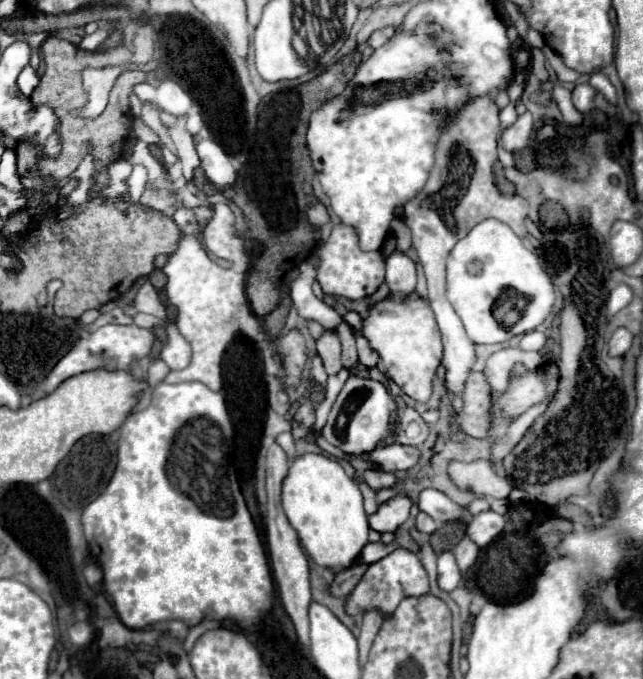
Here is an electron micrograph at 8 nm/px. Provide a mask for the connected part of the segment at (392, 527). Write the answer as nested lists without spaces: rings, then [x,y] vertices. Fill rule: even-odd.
[[[397,495],[379,505],[379,509],[369,515],[369,527],[377,533],[395,533],[409,519],[411,499],[407,495]]]

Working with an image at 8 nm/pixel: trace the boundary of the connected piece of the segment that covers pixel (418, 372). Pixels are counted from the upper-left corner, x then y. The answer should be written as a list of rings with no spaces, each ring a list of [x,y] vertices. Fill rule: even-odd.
[[[415,291],[401,299],[385,297],[369,309],[369,313],[363,317],[361,329],[355,331],[355,337],[365,337],[369,341],[369,347],[381,357],[387,377],[395,381],[405,395],[419,403],[427,403],[431,399],[435,369],[441,363],[443,345],[433,309],[427,299],[421,299]]]

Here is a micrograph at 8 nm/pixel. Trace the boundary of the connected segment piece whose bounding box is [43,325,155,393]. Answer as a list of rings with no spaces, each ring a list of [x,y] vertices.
[[[105,325],[105,327],[97,329],[95,333],[89,333],[75,343],[75,347],[45,377],[43,389],[45,389],[45,393],[53,393],[65,379],[69,379],[77,373],[83,373],[83,371],[99,369],[99,367],[131,369],[133,359],[149,355],[149,351],[153,347],[153,339],[155,339],[155,335],[151,329],[139,329],[135,325],[127,325],[127,327],[125,325]]]

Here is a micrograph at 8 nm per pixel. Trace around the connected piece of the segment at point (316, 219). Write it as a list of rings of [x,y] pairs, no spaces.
[[[315,203],[315,205],[307,211],[307,215],[309,215],[309,221],[311,221],[315,227],[321,227],[323,223],[327,223],[327,221],[329,221],[327,209],[325,209],[321,203]]]

